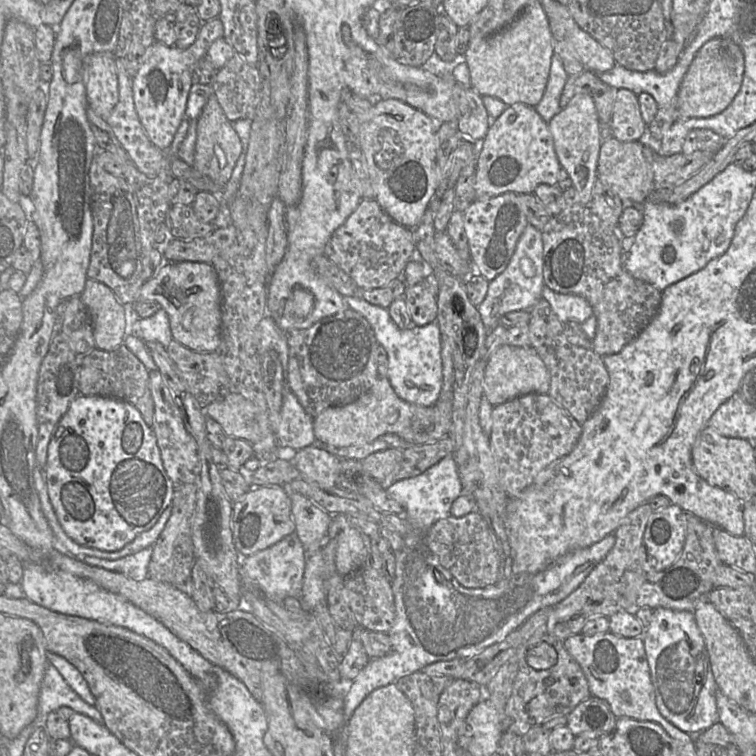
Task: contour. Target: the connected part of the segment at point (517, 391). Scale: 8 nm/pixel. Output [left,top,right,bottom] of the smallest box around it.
[484,345,550,405]

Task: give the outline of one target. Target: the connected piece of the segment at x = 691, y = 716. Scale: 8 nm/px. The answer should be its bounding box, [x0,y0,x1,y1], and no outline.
[641,608,719,736]

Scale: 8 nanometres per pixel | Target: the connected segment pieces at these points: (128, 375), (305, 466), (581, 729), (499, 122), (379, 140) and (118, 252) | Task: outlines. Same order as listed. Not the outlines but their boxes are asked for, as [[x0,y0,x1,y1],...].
[[79,346,154,426],[291,446,340,486],[566,696,617,739],[476,103,562,200],[356,99,441,228],[89,153,147,306]]

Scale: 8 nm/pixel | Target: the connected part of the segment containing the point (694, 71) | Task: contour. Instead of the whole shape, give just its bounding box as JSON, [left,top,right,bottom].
[647,37,744,140]

